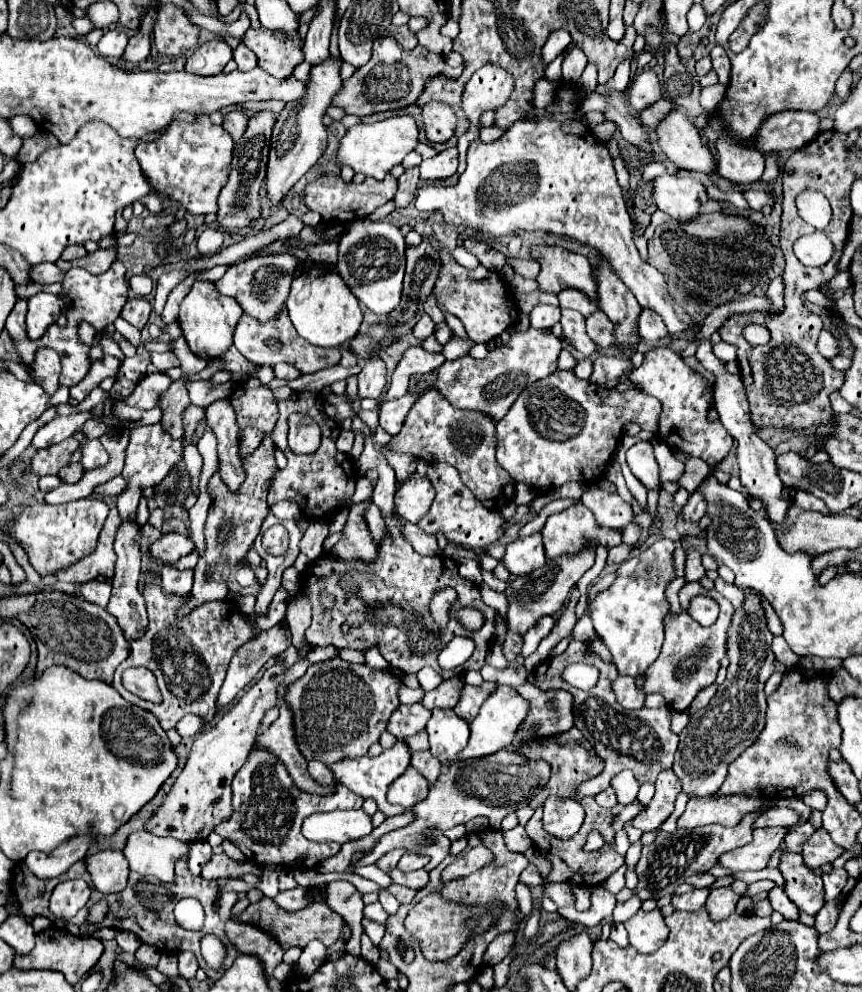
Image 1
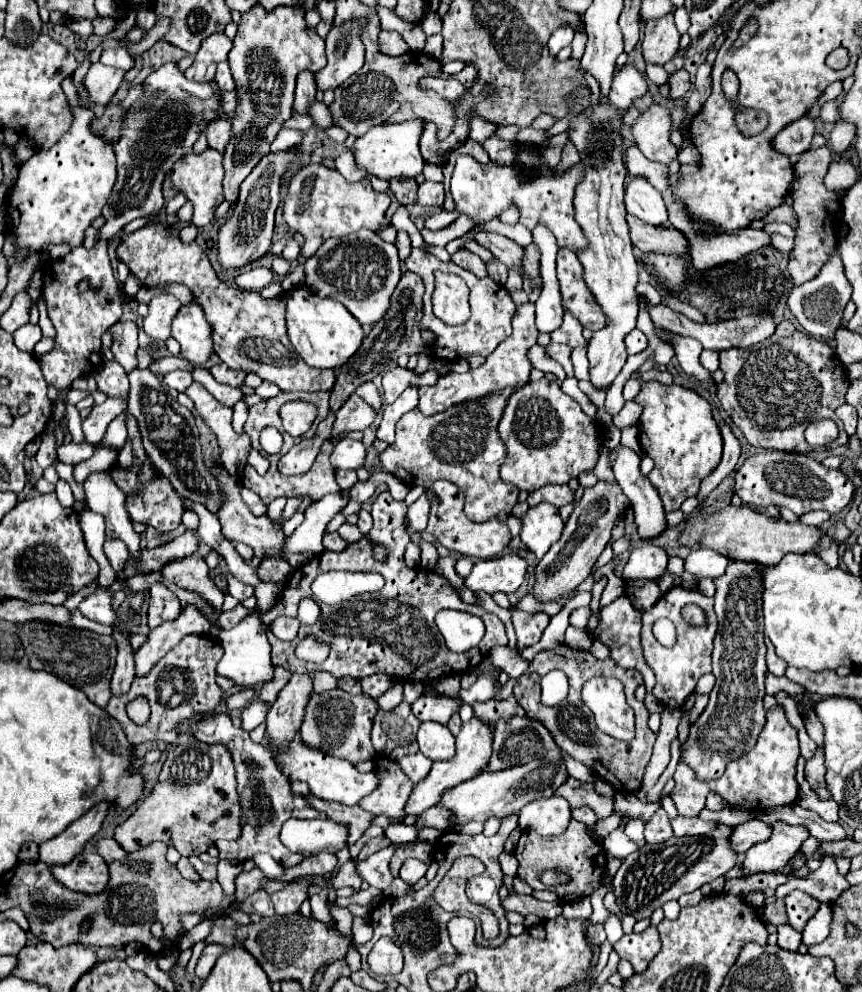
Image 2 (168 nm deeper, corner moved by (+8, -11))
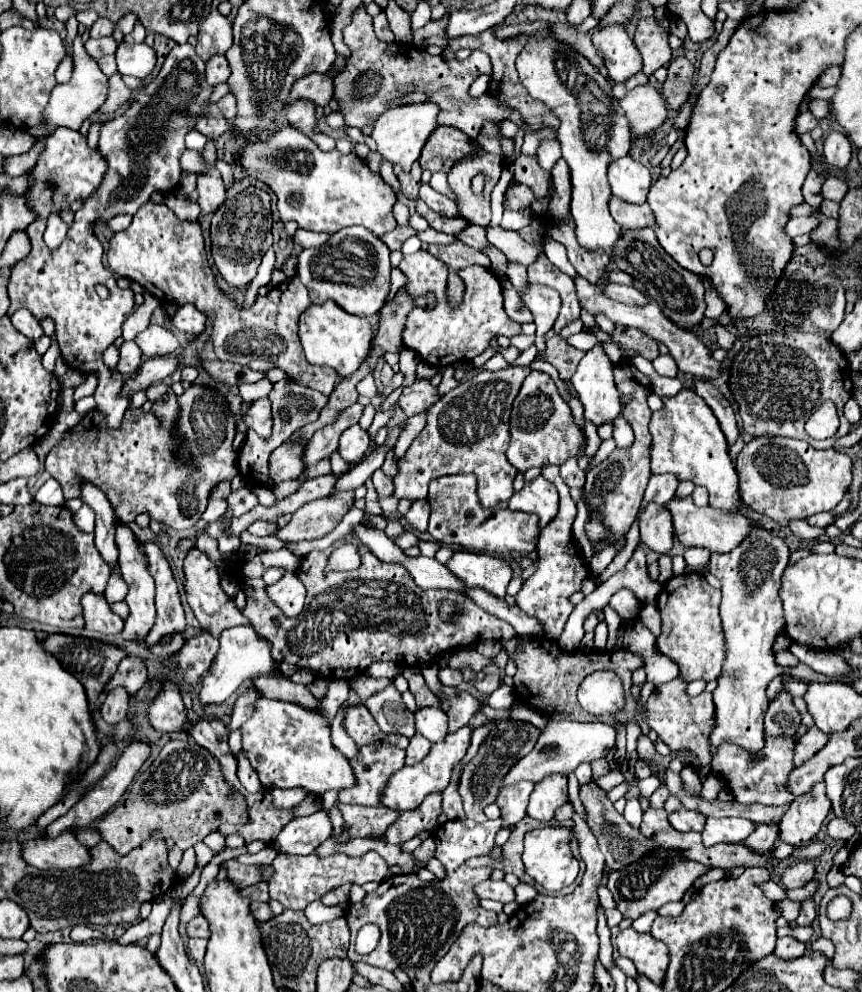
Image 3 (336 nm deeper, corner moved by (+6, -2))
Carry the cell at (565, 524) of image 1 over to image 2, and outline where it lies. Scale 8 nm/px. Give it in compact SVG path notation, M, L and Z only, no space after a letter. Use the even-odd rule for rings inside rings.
M548 502L530 506L520 522L520 540L532 554L536 554L536 558L542 558L548 552L548 548L560 538L564 528L558 508Z

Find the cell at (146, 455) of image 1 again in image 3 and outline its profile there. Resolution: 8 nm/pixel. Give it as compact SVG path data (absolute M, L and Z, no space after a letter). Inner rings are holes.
M116 563L116 565L112 567L112 573L110 573L108 587L106 587L104 595L106 595L108 603L114 603L114 601L124 601L126 593L128 593L128 583L124 581L122 571L120 571L120 565Z

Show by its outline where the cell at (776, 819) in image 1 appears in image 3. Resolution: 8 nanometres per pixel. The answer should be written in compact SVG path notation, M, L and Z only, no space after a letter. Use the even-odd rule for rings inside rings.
M708 817L702 841L706 847L712 847L716 843L742 843L756 831L754 821L742 819L742 817L728 817L728 819L714 819Z

